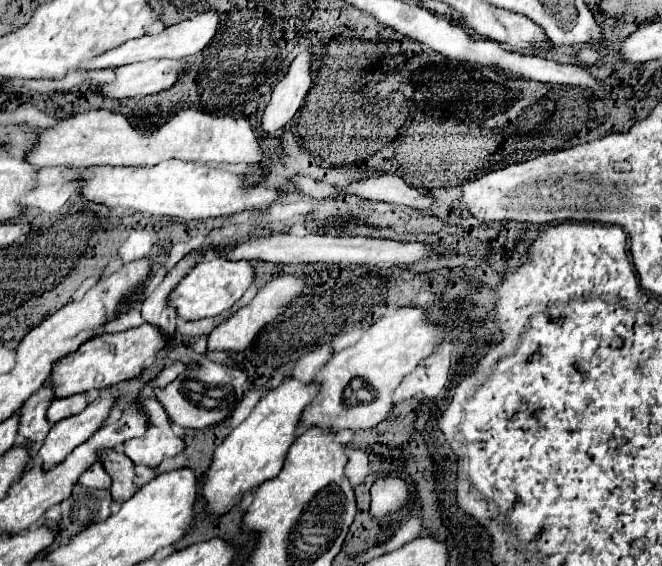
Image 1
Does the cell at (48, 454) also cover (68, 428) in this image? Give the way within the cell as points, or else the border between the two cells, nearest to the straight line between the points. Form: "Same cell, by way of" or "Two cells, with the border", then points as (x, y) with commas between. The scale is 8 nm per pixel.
Same cell, by way of (60, 443)

